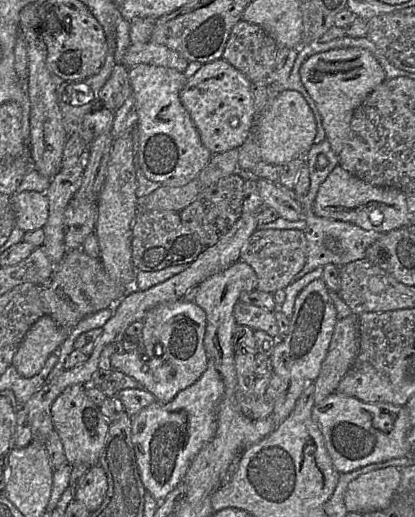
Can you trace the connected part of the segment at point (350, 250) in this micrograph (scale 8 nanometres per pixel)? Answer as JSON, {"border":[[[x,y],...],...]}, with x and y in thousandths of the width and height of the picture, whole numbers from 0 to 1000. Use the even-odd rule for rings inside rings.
{"border":[[[781,269],[773,277],[752,280],[735,298],[735,313],[745,329],[747,360],[740,375],[730,381],[716,381],[713,377],[713,387],[737,406],[735,427],[740,437],[730,445],[740,464],[737,505],[728,522],[711,532],[708,545],[684,559],[689,576],[672,602],[696,615],[704,611],[716,571],[747,545],[776,538],[778,515],[802,509],[819,518],[843,507],[880,501],[884,480],[923,455],[918,449],[877,445],[841,429],[761,418],[754,412],[754,397],[766,366],[793,335],[814,319],[817,304],[800,292],[793,275]],[[769,298],[781,298],[790,306],[790,319],[778,327],[761,323],[761,309]]]}

